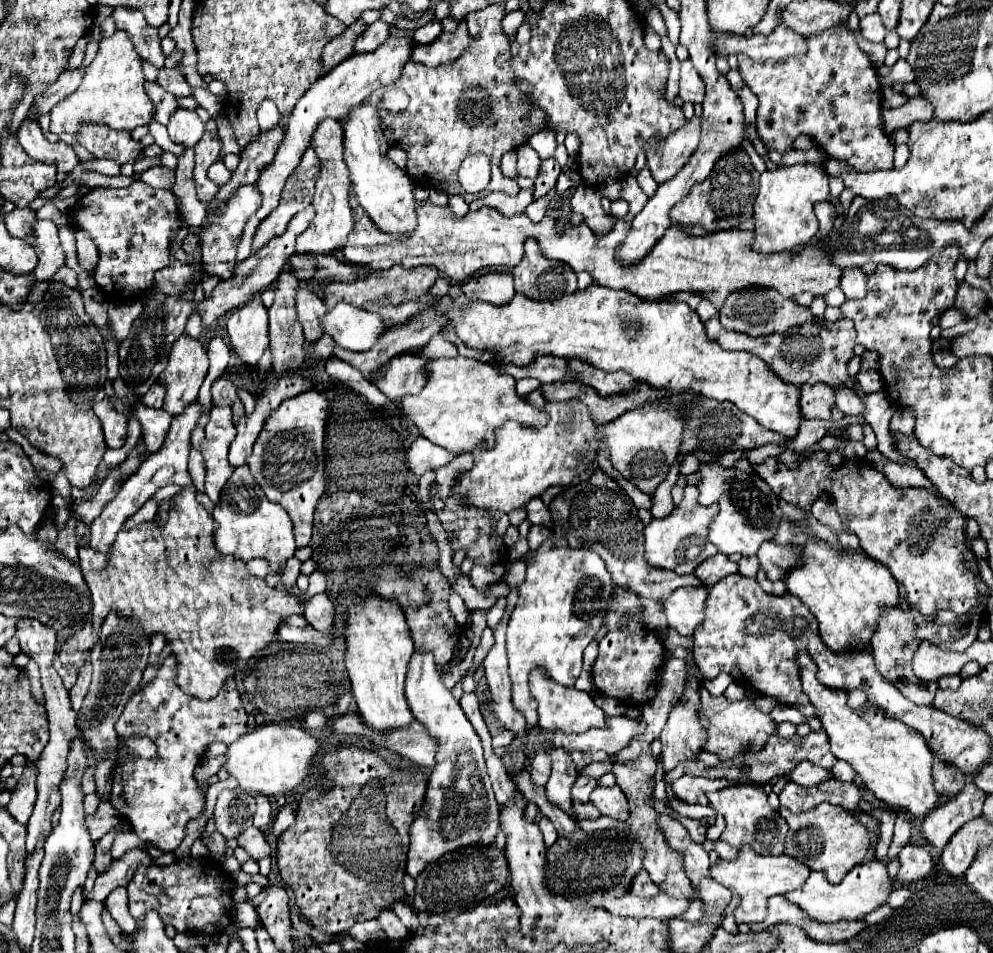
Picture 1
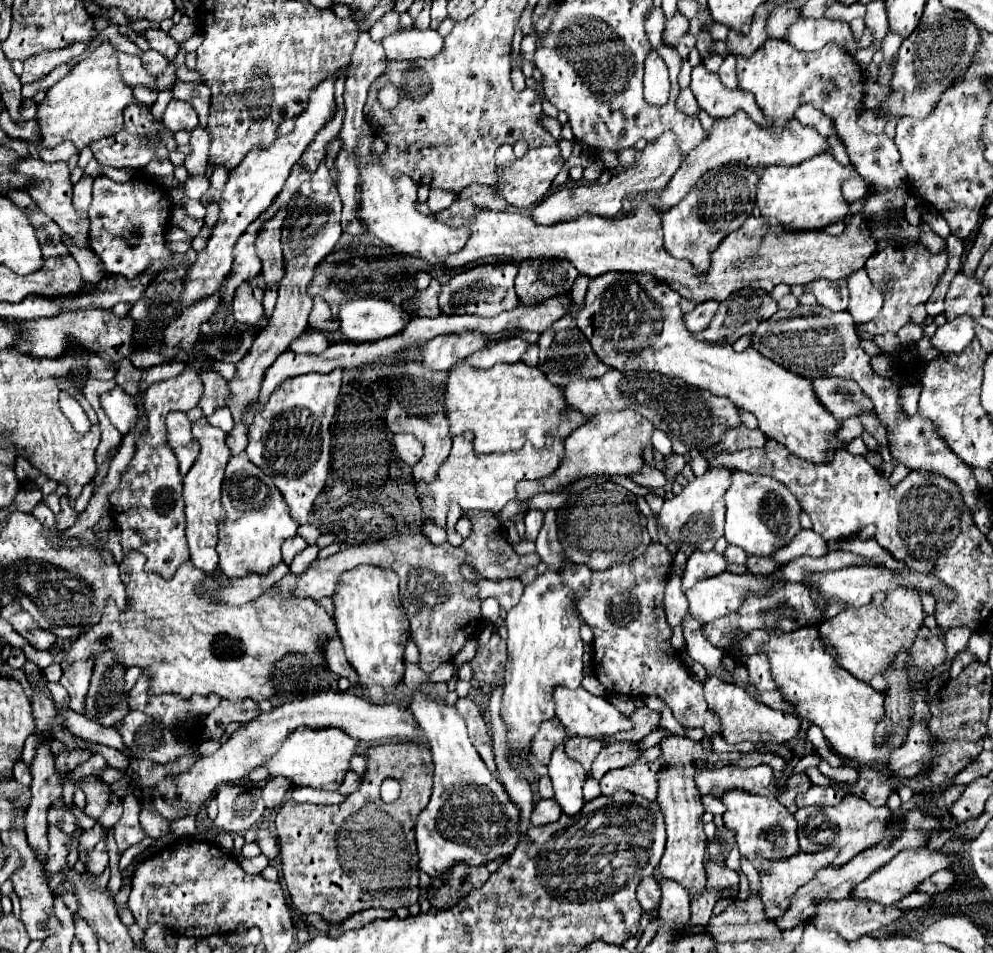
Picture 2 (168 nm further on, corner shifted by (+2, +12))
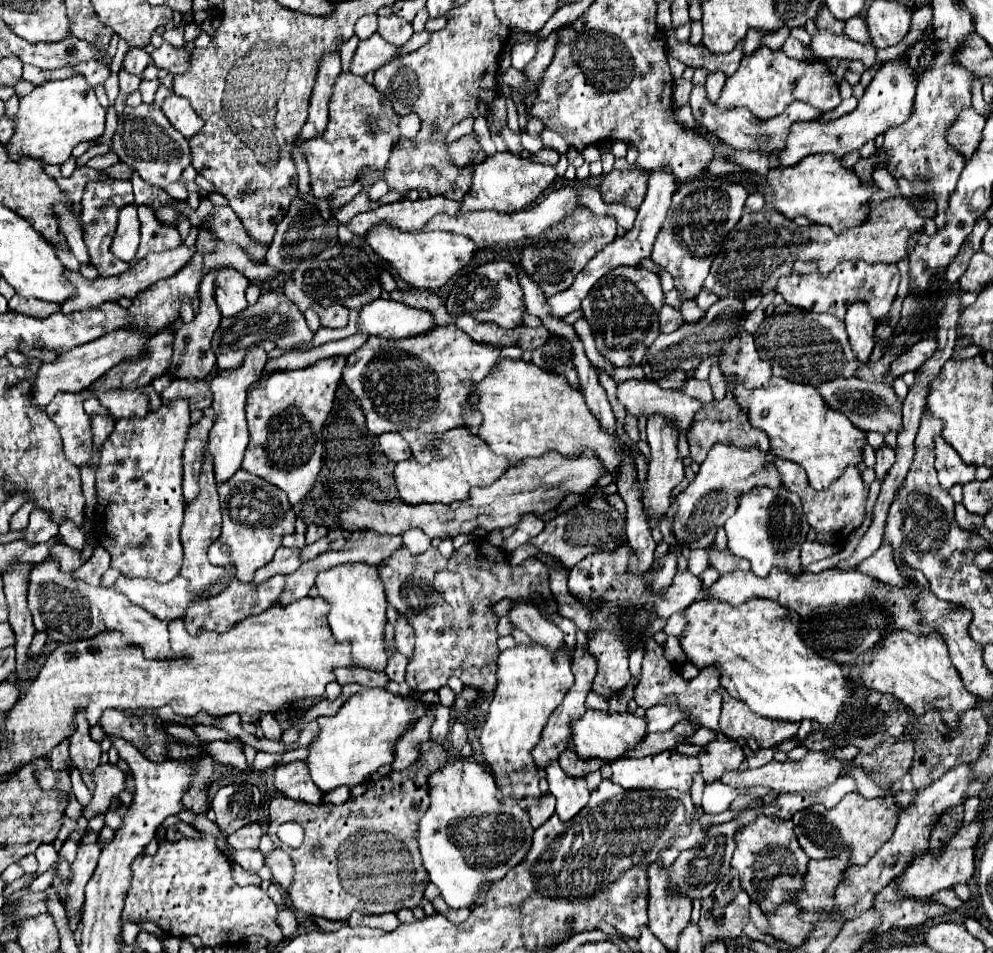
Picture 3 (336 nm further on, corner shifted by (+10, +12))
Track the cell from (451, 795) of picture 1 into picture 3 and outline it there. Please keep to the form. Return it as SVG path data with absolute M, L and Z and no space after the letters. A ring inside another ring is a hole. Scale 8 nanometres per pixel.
M451 757L445 767L429 775L429 797L431 805L419 821L417 835L423 867L427 869L431 883L439 887L449 907L469 907L475 903L477 893L485 881L493 883L501 879L529 851L533 835L529 815L519 805L507 807L503 801L499 801L493 775L483 765L463 757Z

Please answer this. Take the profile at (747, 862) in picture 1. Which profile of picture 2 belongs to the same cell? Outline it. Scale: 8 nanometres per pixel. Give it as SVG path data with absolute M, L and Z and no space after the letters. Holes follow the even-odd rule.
M825 849L825 851L819 851L819 853L797 853L789 859L783 859L783 861L761 859L763 869L765 869L765 873L761 873L761 897L763 897L765 913L769 917L779 917L785 909L789 909L789 897L793 897L793 893L799 887L809 883L819 869L831 865L835 855L837 855L837 849Z

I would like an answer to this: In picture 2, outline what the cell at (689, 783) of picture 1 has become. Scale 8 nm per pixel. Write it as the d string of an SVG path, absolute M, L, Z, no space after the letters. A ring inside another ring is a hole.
M727 765L723 769L703 769L695 775L695 781L701 795L711 793L715 797L721 797L729 789L745 789L747 793L757 793L765 797L775 797L779 791L775 771L769 765L747 769L733 765Z

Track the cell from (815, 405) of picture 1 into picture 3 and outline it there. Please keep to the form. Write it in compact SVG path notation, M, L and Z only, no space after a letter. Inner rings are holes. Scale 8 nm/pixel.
M837 377L833 381L817 385L817 391L821 393L821 397L825 399L825 403L831 409L847 415L849 421L861 431L887 433L887 431L901 429L901 403L899 403L891 383L867 383L857 377L851 377L851 379Z

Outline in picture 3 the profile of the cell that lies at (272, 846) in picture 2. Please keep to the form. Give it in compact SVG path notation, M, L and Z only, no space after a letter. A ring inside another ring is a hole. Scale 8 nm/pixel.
M275 847L267 857L265 857L265 865L271 869L273 879L277 885L281 885L283 889L289 887L289 881L293 879L293 861L289 859L289 855Z

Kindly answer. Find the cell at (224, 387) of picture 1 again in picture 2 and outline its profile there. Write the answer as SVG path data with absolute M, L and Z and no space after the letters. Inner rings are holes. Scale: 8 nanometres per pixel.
M201 371L201 381L205 385L205 391L199 401L199 407L209 417L209 415L213 415L215 409L225 405L225 395L227 395L229 387L227 387L227 381L215 371Z

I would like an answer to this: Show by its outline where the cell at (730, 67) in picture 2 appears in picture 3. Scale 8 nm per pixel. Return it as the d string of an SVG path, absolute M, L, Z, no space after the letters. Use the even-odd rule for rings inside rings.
M709 73L707 75L707 83L705 83L705 89L707 89L707 97L709 101L717 101L721 89L723 89L723 83L725 83L725 73Z

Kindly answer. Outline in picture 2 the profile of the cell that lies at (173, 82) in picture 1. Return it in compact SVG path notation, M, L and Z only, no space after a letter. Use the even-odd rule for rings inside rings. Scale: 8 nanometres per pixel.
M153 49L147 51L147 53L143 53L143 55L141 55L141 61L143 61L147 73L151 73L151 75L161 73L161 71L167 67L167 63L169 63L161 53L157 53L157 51L153 51Z

